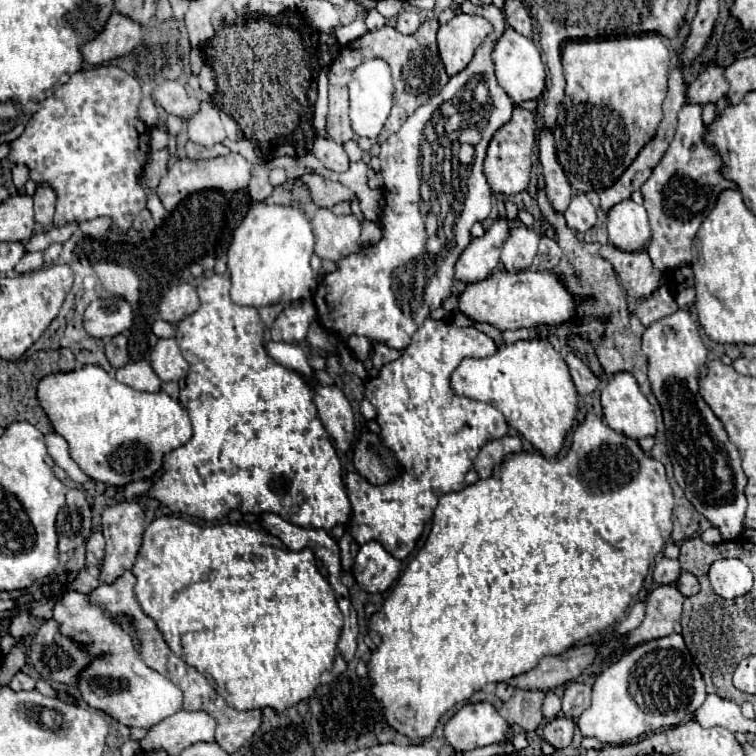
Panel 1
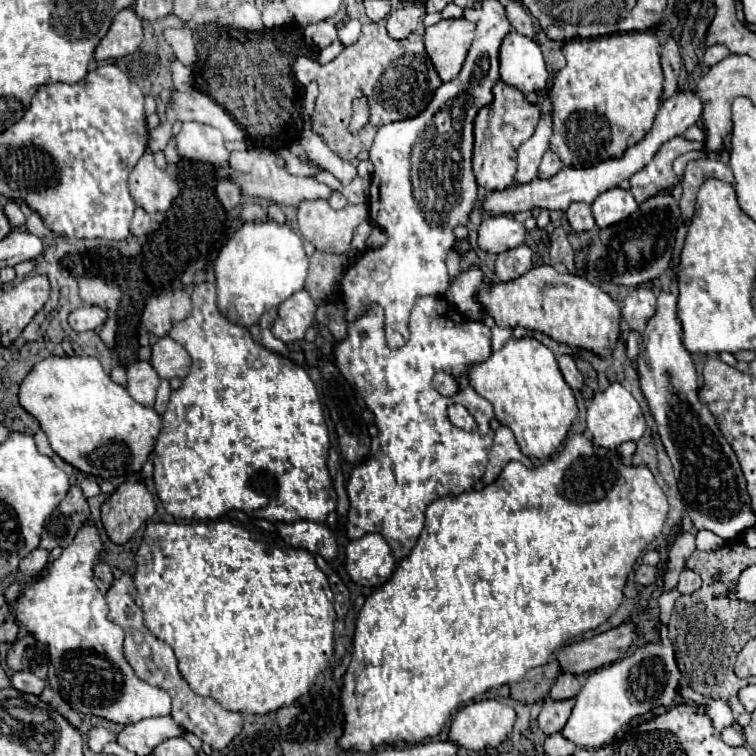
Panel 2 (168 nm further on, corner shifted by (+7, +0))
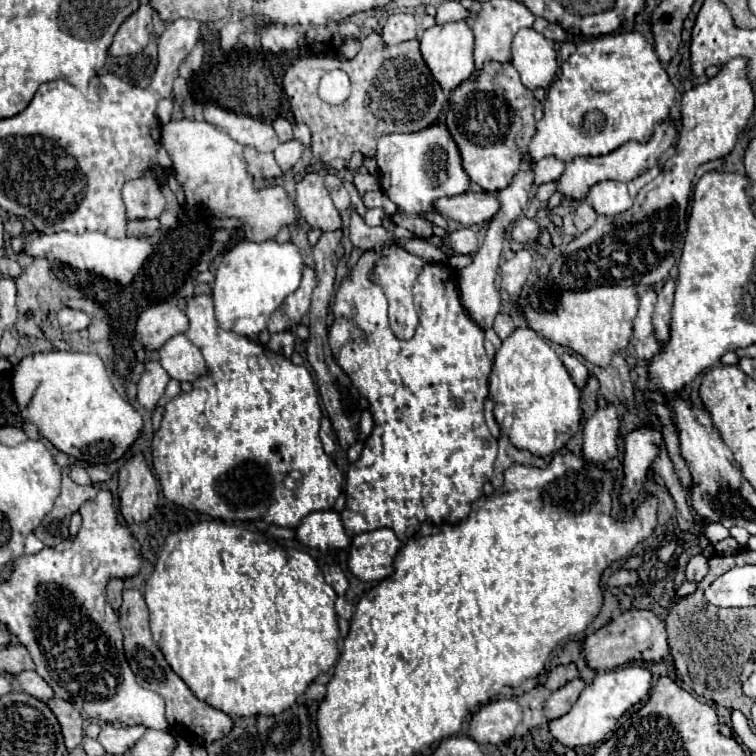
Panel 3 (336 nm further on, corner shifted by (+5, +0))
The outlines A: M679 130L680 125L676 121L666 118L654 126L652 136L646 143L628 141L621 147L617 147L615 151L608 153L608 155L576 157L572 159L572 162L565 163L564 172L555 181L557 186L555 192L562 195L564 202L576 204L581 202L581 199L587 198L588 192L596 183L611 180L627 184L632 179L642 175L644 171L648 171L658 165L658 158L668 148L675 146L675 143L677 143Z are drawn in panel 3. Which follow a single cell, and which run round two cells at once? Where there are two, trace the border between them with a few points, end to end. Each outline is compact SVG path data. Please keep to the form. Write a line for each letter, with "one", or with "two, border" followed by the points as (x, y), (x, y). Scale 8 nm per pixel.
A: one

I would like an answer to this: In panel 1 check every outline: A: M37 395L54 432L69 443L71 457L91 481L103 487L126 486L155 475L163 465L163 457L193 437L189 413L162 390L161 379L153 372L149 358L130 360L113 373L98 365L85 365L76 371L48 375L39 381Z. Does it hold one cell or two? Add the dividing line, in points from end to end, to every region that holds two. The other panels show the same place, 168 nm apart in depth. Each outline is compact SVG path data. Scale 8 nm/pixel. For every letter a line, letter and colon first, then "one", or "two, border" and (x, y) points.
A: two, border (113, 373), (120, 382), (137, 390), (147, 390), (149, 392), (161, 390)

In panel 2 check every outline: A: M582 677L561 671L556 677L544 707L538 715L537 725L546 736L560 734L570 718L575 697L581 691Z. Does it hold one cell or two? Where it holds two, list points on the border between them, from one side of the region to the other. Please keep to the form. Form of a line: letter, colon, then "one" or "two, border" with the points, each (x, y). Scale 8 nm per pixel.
A: two, border (547, 698), (561, 699), (574, 698)

